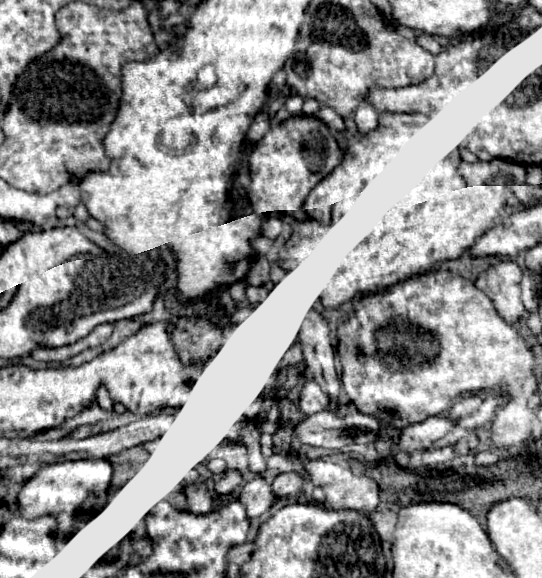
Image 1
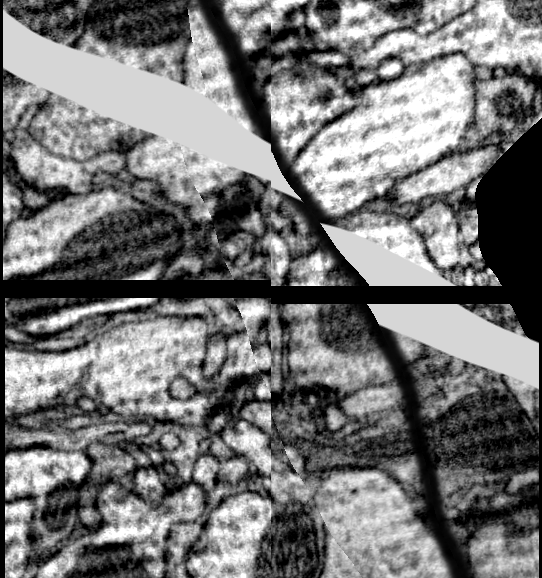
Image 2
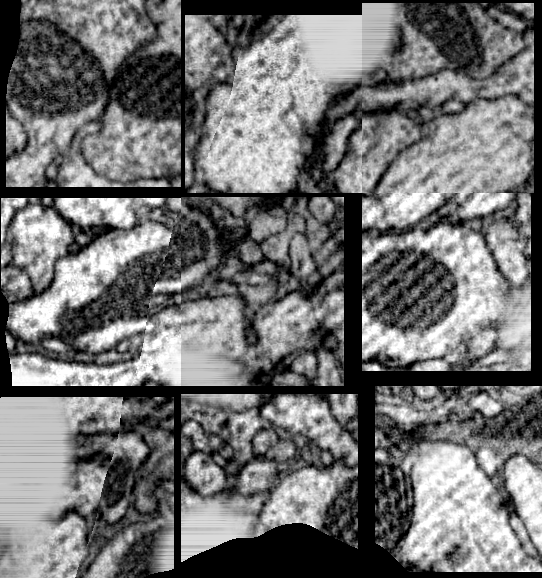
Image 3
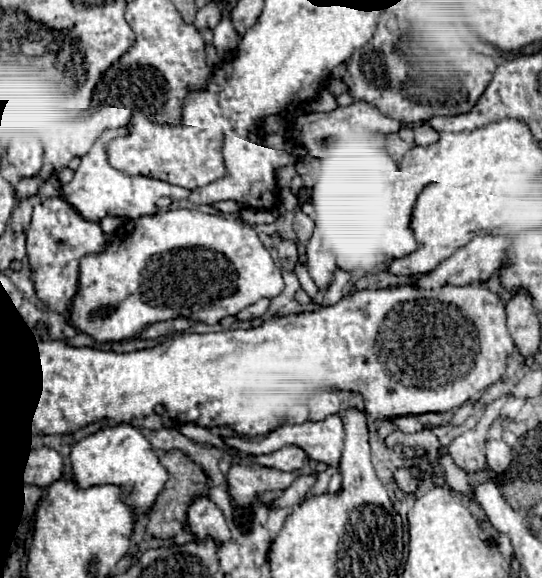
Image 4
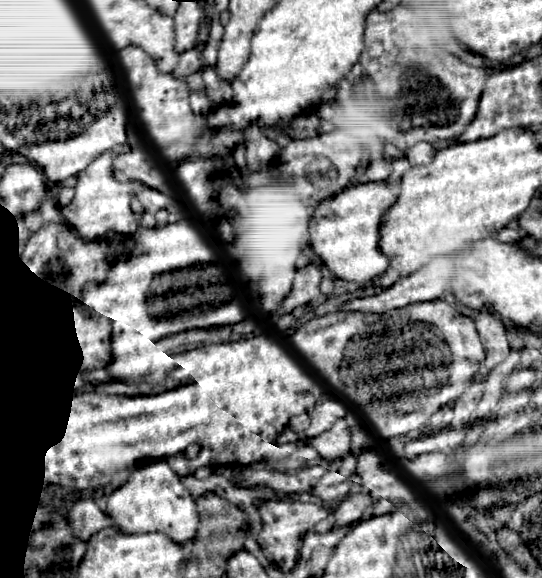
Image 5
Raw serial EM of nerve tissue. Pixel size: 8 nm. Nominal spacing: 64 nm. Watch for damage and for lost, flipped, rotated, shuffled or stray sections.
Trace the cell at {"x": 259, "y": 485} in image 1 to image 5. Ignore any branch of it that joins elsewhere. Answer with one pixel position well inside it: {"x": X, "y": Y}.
{"x": 336, "y": 484}

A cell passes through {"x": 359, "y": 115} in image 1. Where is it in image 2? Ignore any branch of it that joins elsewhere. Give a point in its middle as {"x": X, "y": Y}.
{"x": 392, "y": 70}

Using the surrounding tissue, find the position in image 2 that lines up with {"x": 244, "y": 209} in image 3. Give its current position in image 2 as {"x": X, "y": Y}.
{"x": 213, "y": 177}

